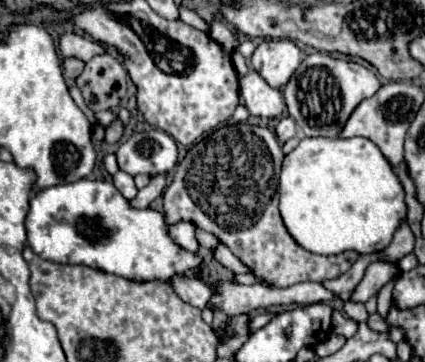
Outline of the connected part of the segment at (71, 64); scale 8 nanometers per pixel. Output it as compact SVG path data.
M64 59L62 67L64 67L64 77L66 79L76 79L82 73L84 63L80 59Z

